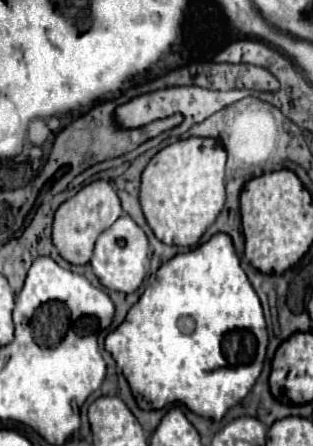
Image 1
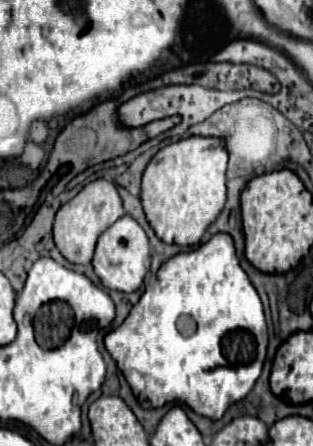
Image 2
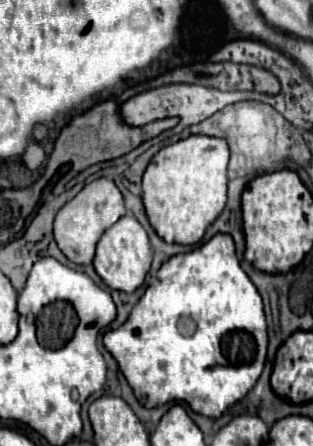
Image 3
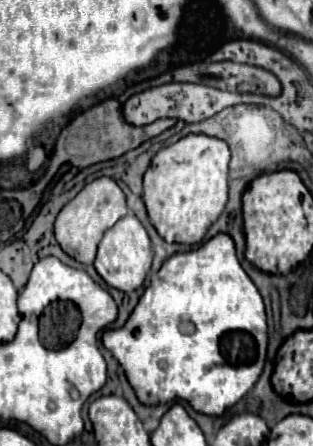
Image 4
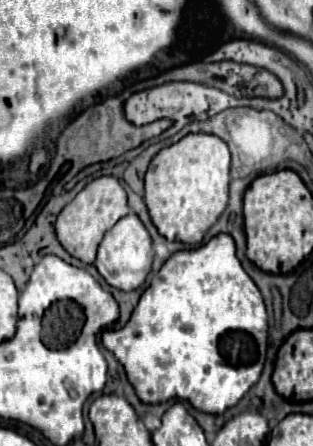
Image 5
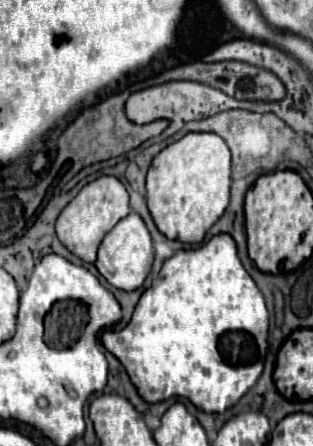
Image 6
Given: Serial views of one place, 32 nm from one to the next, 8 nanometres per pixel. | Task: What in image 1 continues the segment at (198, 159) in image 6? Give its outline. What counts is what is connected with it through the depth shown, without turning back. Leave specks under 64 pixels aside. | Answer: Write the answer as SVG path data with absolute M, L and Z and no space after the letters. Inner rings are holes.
M186 138L162 148L142 172L140 204L148 226L164 244L194 246L200 242L206 228L220 214L226 188L224 188L226 150L214 138Z

